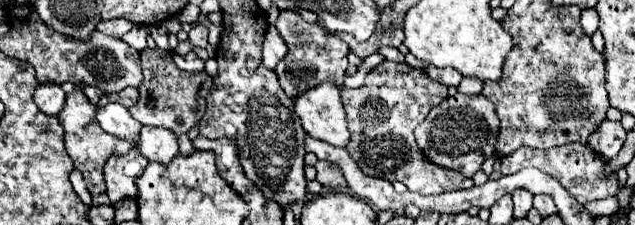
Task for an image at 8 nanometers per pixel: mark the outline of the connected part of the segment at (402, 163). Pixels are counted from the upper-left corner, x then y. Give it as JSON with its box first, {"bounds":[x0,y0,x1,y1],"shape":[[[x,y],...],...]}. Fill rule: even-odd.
{"bounds":[340,65,474,195],"shape":[[[380,65],[366,75],[362,87],[344,89],[340,95],[350,131],[346,151],[350,151],[350,157],[358,163],[358,167],[362,167],[362,171],[366,171],[366,175],[400,181],[420,195],[474,187],[474,181],[466,179],[466,175],[446,171],[446,167],[438,167],[422,155],[422,151],[418,151],[414,129],[426,119],[432,107],[448,97],[448,87],[430,79],[422,69],[406,65],[406,71],[386,71],[384,65]]]}

